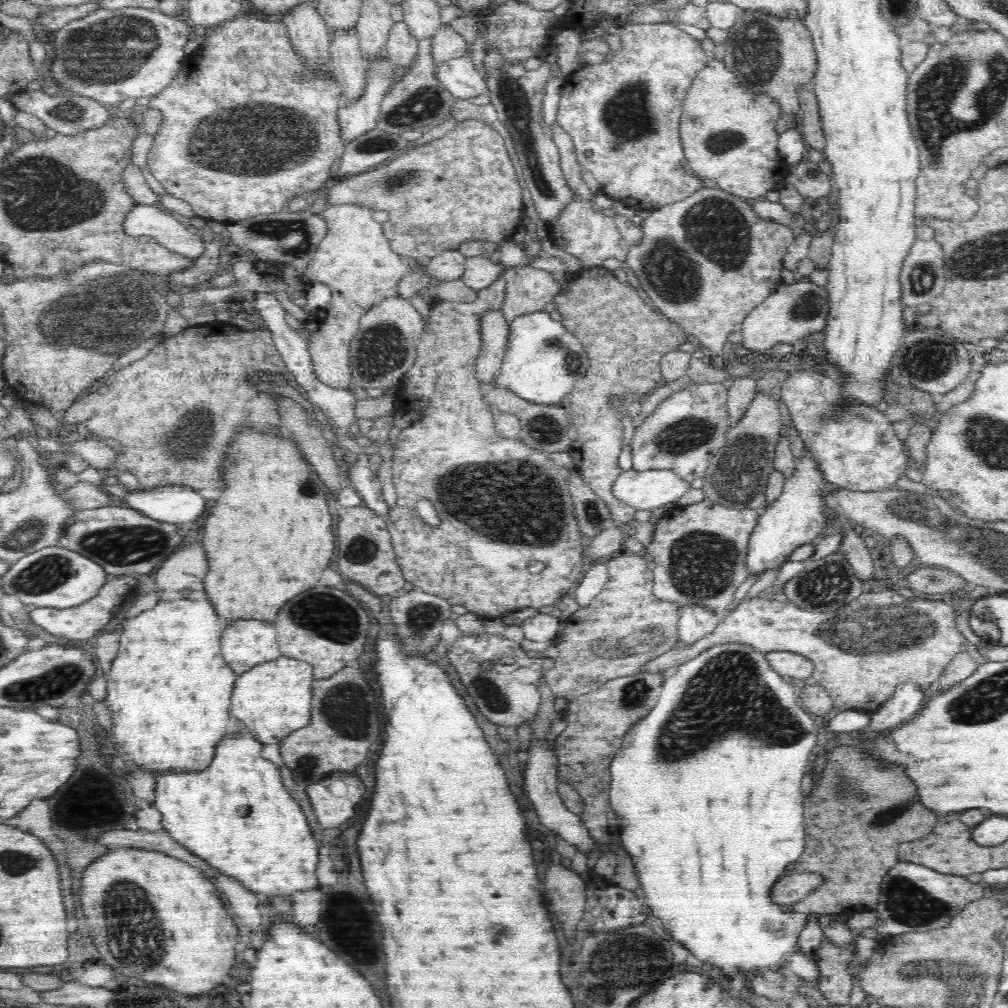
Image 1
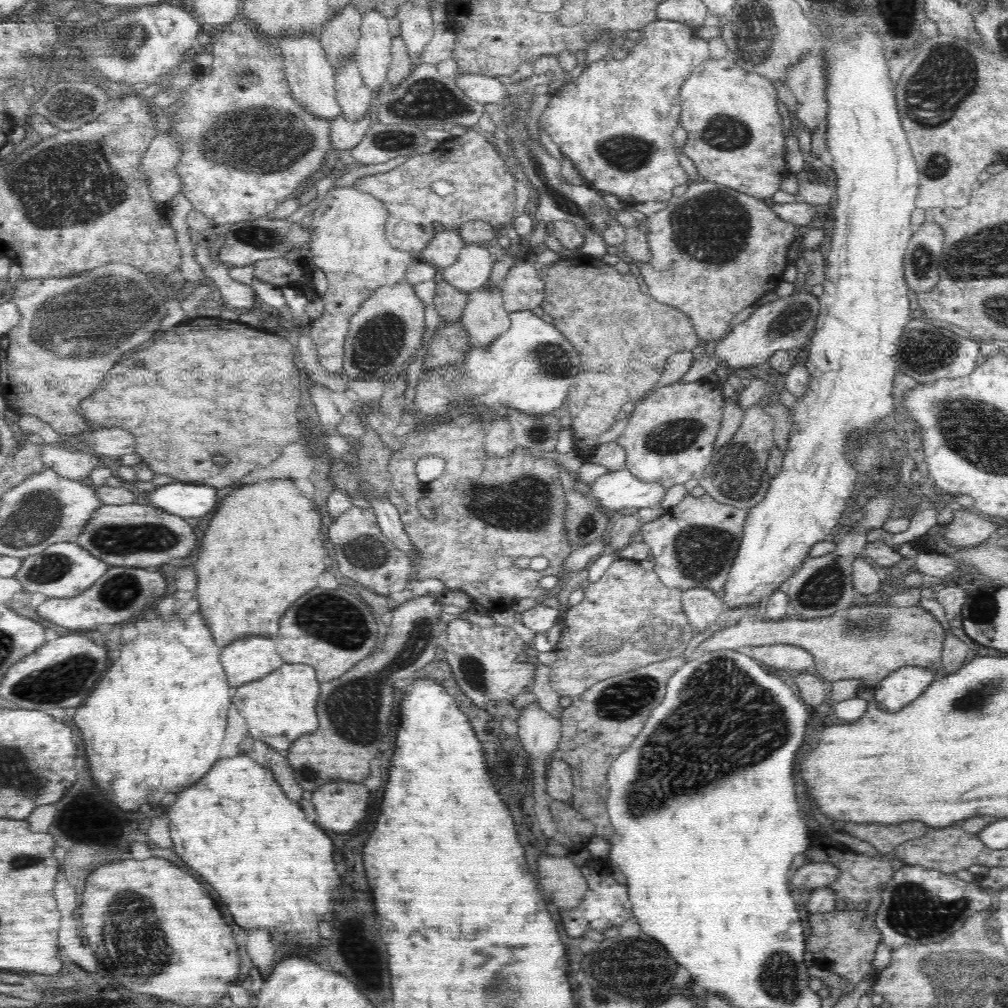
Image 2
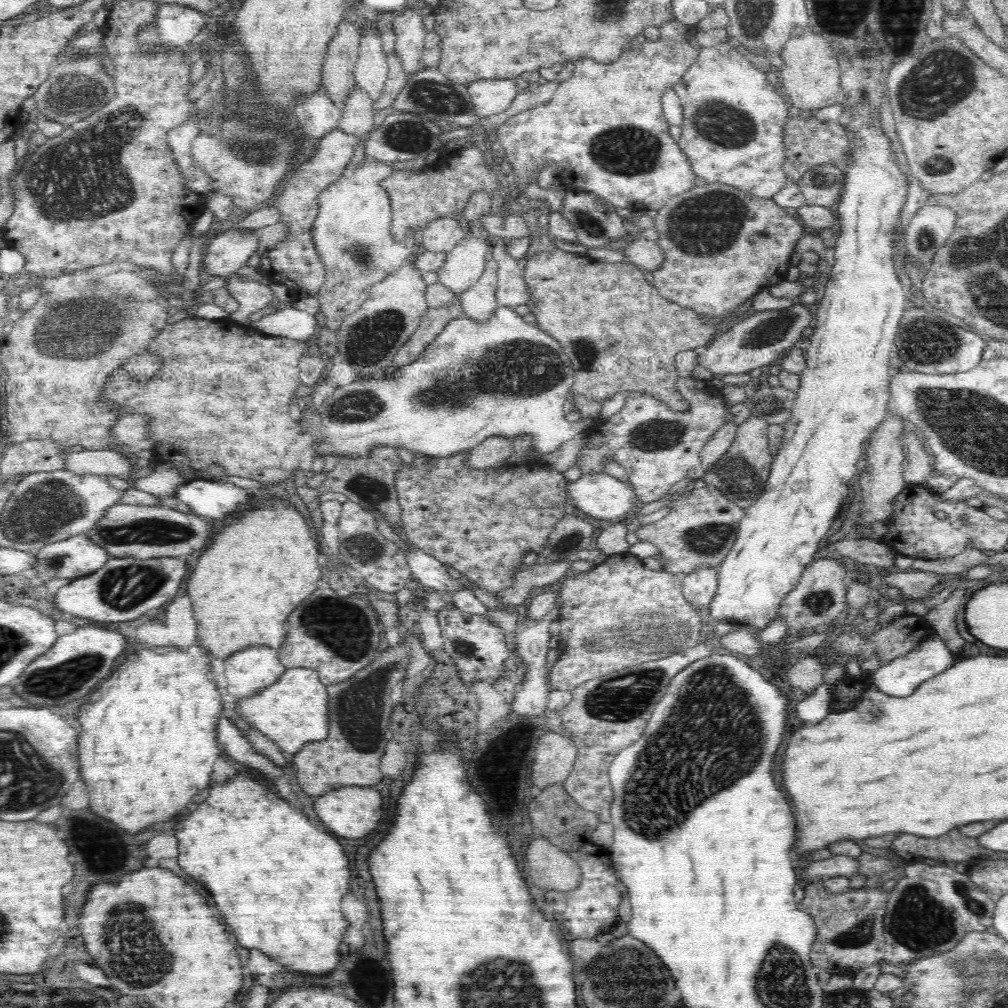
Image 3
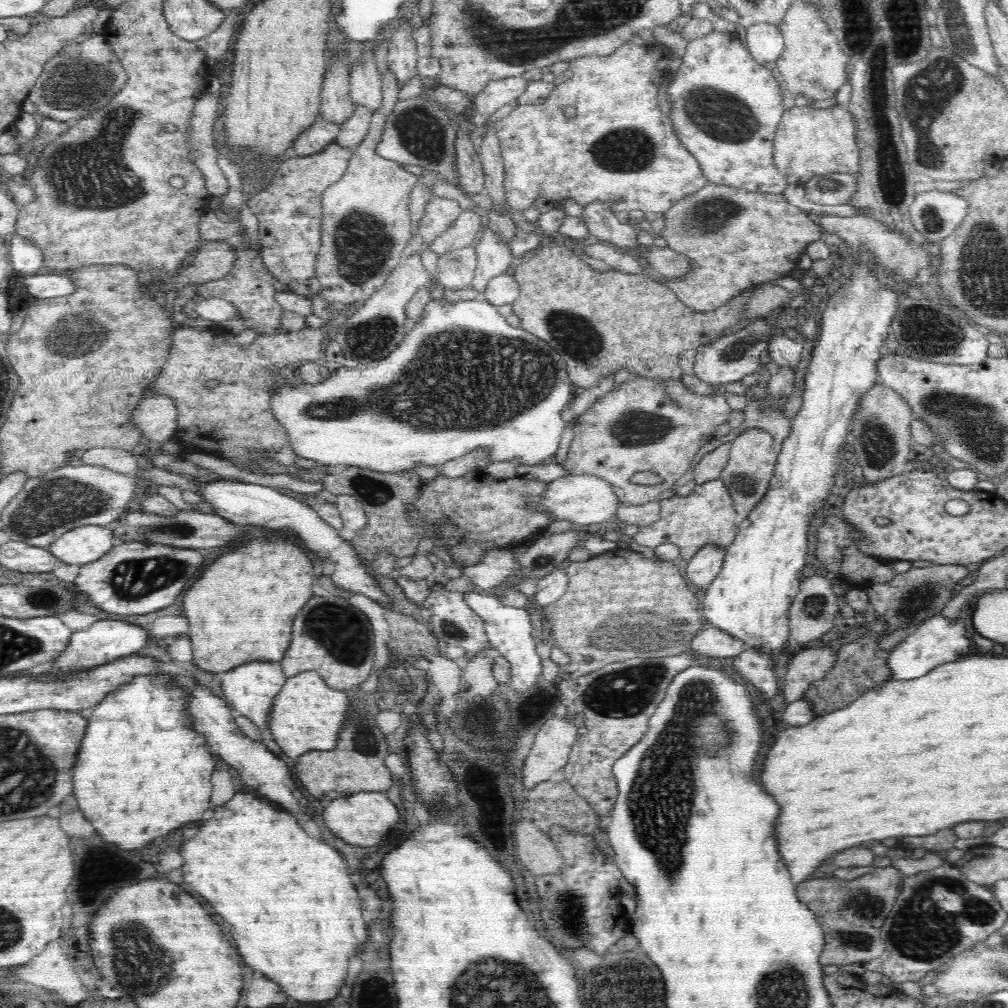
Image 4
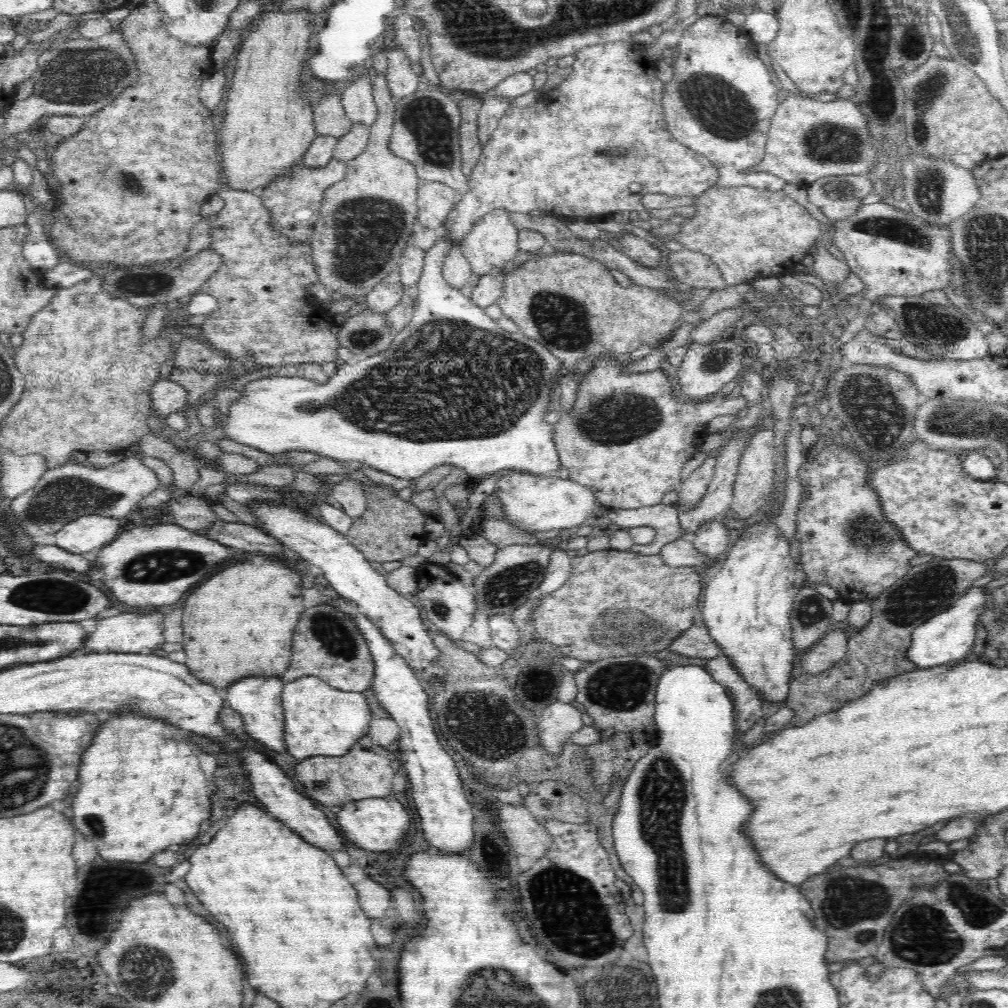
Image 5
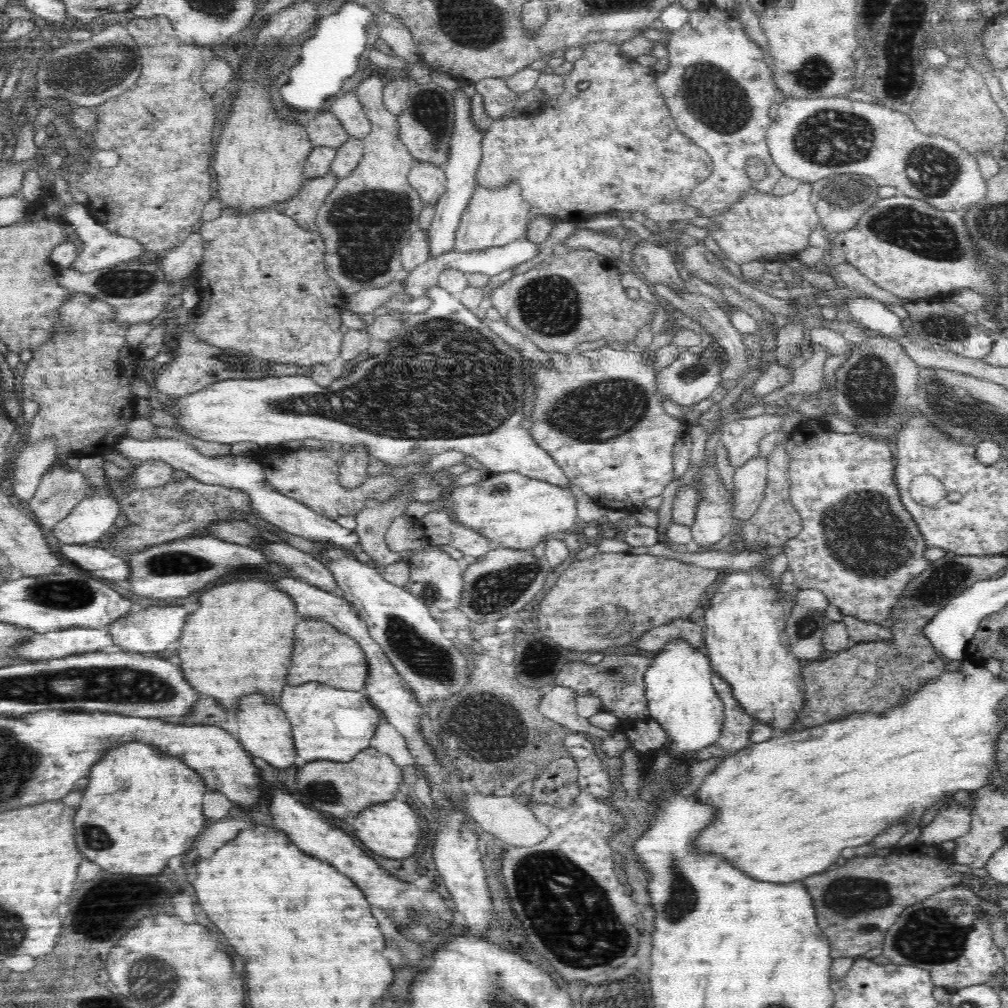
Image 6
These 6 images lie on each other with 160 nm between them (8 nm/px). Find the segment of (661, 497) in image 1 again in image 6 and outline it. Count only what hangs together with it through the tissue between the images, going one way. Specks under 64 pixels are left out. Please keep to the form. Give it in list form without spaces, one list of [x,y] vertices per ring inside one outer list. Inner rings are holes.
[[[516,471],[492,474],[484,482],[454,488],[443,511],[490,539],[495,546],[525,551],[530,551],[548,535],[563,535],[579,520],[571,491]]]

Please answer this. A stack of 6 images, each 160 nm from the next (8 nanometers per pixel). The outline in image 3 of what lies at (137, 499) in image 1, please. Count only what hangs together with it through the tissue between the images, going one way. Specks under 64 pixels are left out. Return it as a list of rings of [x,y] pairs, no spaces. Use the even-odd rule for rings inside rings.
[[[195,479],[188,481],[184,486],[178,486],[175,490],[175,498],[190,506],[192,514],[206,520],[224,520],[228,515],[240,514],[240,506],[250,502],[250,496],[246,489],[238,488],[238,486],[220,480],[210,481],[205,479]]]

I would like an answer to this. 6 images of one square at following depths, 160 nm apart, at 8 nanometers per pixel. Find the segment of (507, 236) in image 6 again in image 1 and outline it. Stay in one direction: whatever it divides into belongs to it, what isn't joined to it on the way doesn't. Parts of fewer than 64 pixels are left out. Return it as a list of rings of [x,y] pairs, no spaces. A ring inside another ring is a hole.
[[[501,310],[484,312],[480,318],[482,342],[475,362],[475,371],[478,380],[484,385],[494,384],[500,374],[510,330],[511,327]]]

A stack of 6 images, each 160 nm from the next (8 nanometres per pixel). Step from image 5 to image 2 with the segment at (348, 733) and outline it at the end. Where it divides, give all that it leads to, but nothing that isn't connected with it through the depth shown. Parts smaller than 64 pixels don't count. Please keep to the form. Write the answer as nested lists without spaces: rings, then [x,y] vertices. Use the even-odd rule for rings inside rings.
[[[282,663],[280,668],[262,678],[237,686],[231,700],[244,717],[252,738],[262,740],[277,751],[288,750],[302,734],[310,734],[318,728],[315,708],[320,683],[313,665]]]

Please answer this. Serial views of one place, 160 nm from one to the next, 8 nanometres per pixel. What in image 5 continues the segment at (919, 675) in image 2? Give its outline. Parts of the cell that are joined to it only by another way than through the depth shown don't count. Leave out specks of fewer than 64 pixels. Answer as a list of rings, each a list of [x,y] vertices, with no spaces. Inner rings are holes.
[[[972,586],[966,590],[964,595],[959,596],[959,600],[948,610],[930,617],[924,624],[915,628],[911,634],[912,640],[905,652],[905,657],[917,668],[925,669],[955,663],[956,660],[962,660],[964,656],[968,656],[968,652],[974,646],[975,626],[979,616],[984,611],[988,611],[986,604],[989,604],[989,600],[992,601],[992,591],[986,592],[985,587]]]

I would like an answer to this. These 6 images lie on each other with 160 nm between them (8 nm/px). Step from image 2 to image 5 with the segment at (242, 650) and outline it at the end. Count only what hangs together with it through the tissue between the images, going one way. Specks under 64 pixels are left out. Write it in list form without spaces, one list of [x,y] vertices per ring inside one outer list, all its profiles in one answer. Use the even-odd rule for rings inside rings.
[[[248,675],[233,682],[228,689],[226,705],[236,710],[244,719],[244,729],[252,738],[272,750],[286,754],[284,742],[284,711],[281,701],[284,682],[280,677]]]

